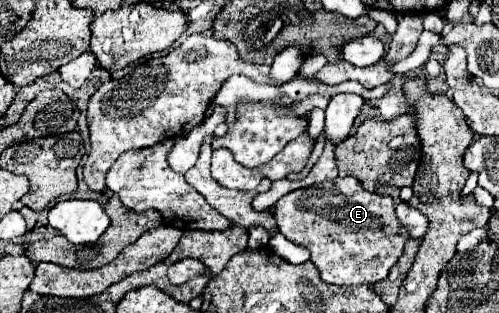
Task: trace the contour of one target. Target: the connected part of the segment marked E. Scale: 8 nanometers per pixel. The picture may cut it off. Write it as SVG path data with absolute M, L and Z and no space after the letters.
M351 176L293 190L277 200L273 214L283 236L311 250L311 262L327 284L359 286L385 280L407 242L407 230L395 216L395 202L367 192Z

